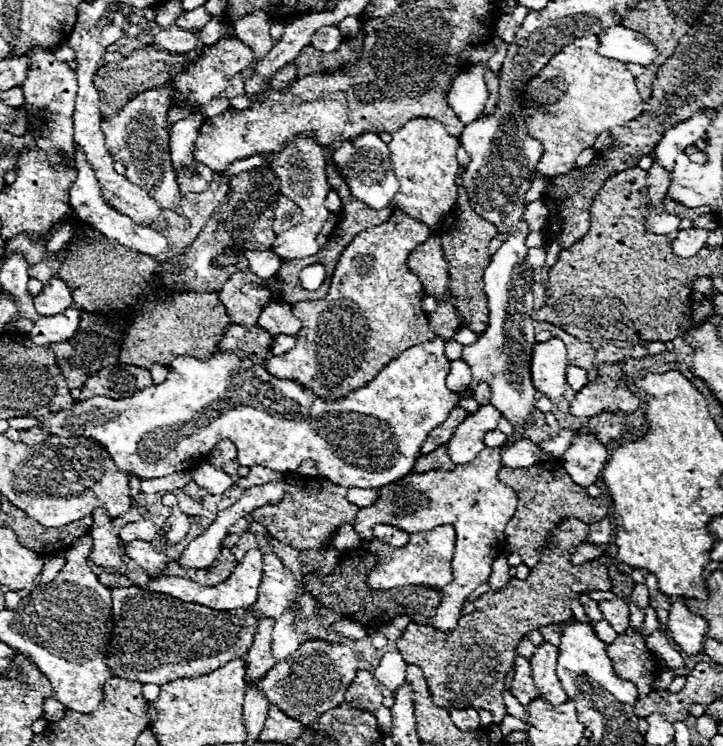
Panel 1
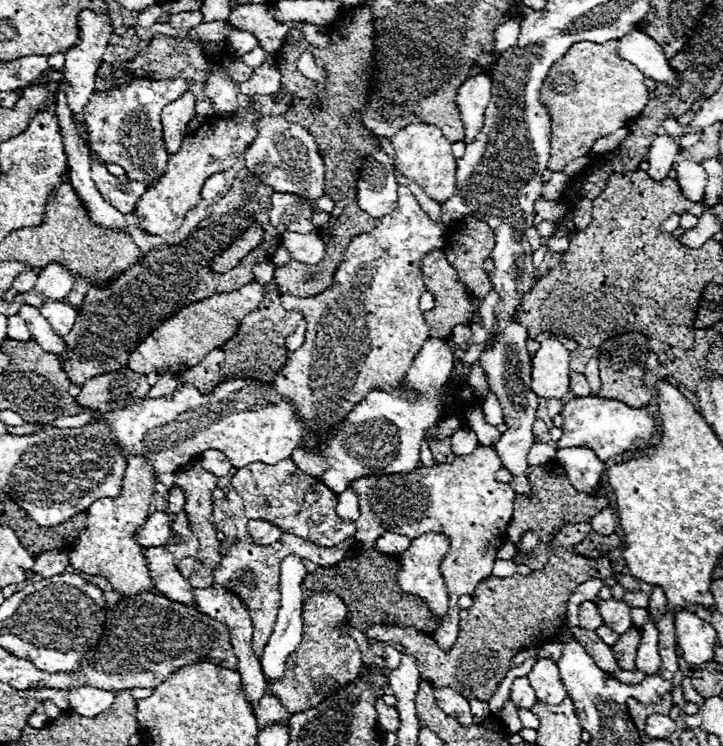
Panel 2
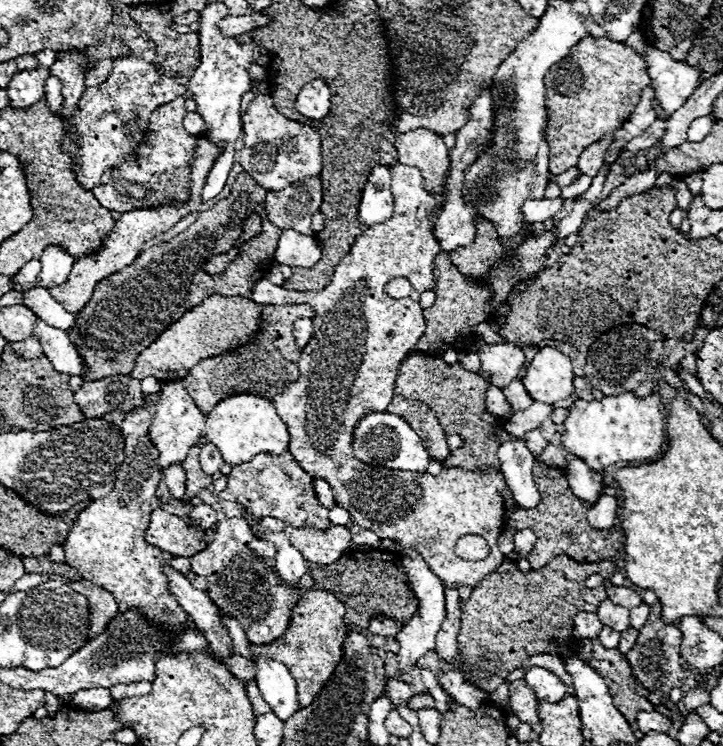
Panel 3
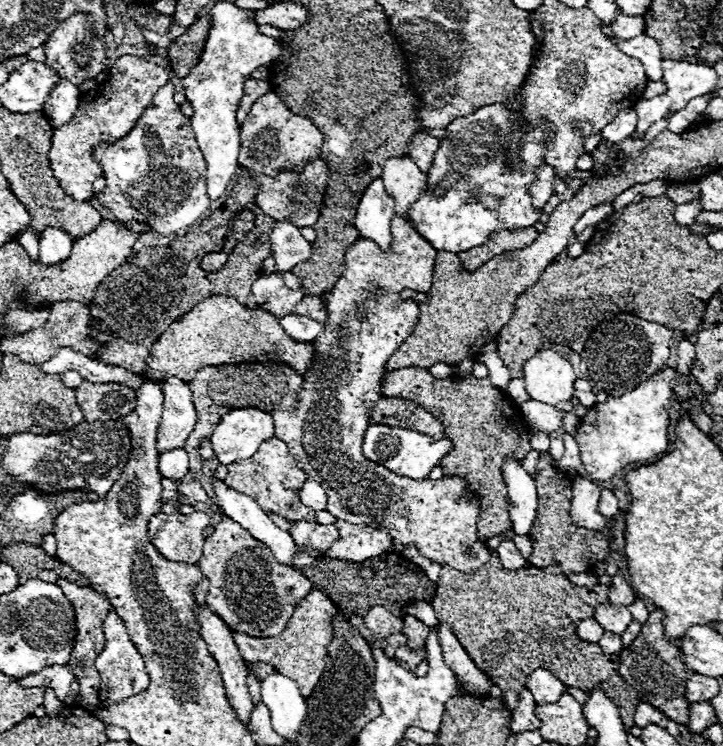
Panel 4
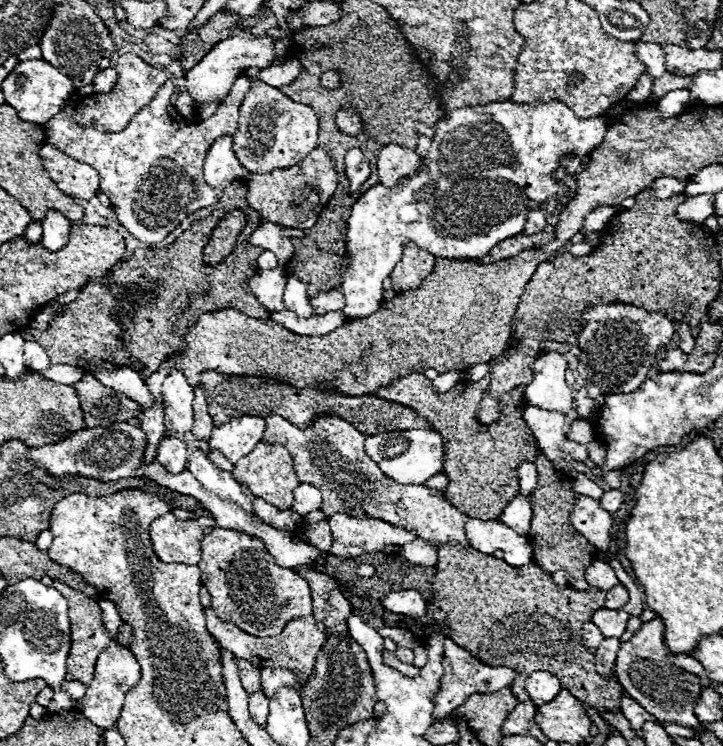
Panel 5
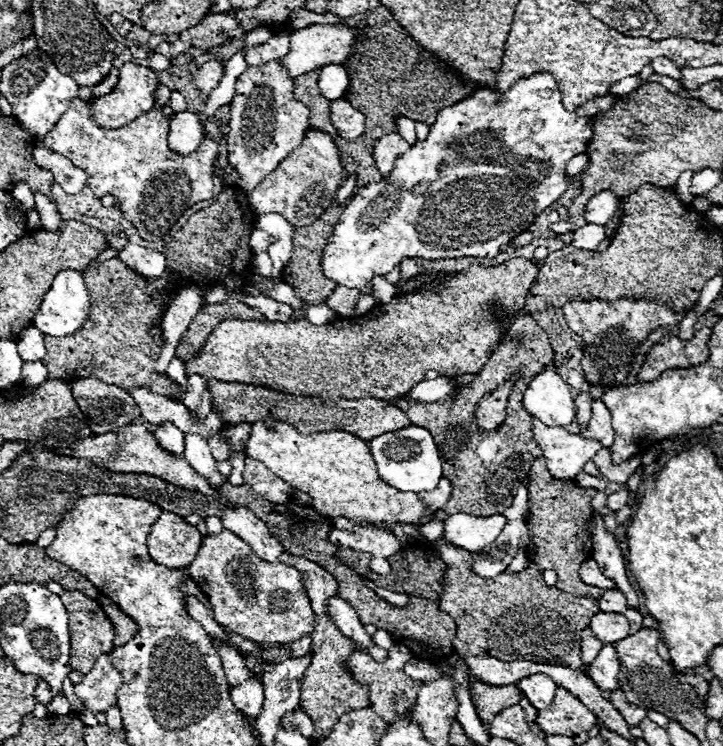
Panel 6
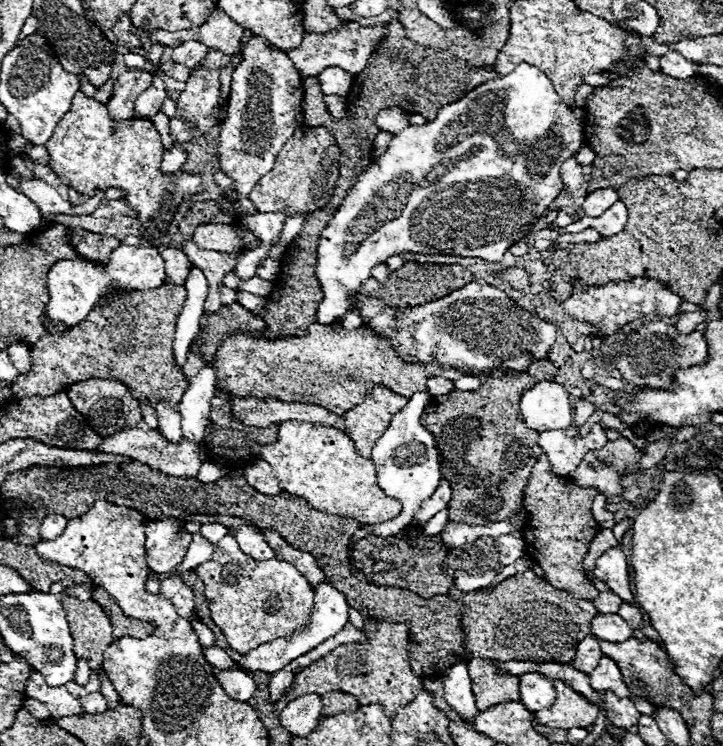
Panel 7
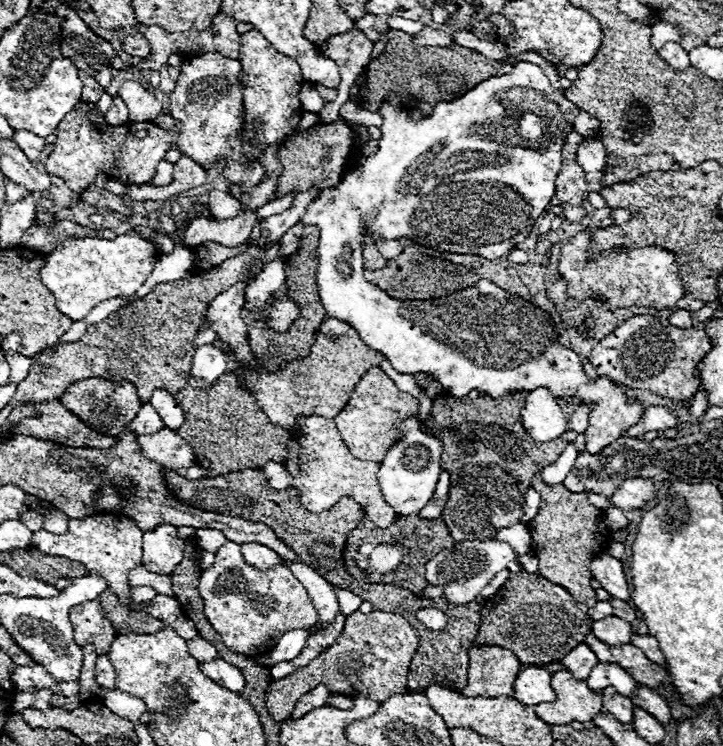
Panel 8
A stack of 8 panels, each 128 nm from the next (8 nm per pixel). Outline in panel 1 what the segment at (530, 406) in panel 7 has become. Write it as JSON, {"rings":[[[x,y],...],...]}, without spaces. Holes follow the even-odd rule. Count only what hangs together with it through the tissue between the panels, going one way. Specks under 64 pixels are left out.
{"rings":[[[550,338],[548,342],[538,342],[532,350],[532,384],[538,392],[548,398],[560,398],[566,390],[566,368],[568,356],[566,346],[560,338]]]}

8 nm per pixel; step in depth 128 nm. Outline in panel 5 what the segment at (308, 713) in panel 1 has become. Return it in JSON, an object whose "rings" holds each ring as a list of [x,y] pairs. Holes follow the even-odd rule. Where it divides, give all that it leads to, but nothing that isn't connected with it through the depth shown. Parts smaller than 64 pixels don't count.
{"rings":[[[204,608],[204,614],[206,614],[206,628],[210,630],[212,638],[224,648],[224,650],[230,650],[236,658],[244,658],[248,662],[252,662],[254,666],[258,668],[278,668],[278,666],[286,666],[286,668],[292,668],[296,670],[296,674],[300,676],[302,684],[308,680],[308,676],[312,676],[314,672],[314,662],[316,662],[316,656],[324,644],[324,632],[318,630],[312,614],[310,616],[302,616],[302,618],[296,618],[292,622],[286,624],[284,632],[278,636],[278,638],[256,638],[256,636],[250,636],[246,632],[242,632],[238,626],[234,626],[232,622],[224,622],[220,620],[212,608]]]}

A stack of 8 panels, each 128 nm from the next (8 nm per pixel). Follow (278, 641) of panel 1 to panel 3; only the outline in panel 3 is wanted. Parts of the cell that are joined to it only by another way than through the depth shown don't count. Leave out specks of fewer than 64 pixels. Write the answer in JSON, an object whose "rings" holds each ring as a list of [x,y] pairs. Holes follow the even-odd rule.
{"rings":[[[256,532],[258,538],[266,540],[266,542],[274,542],[274,546],[278,546],[278,558],[276,558],[276,572],[282,574],[282,578],[286,582],[300,582],[300,578],[304,574],[308,574],[308,562],[304,560],[304,556],[290,544],[290,540],[286,538],[284,532]],[[258,658],[256,664],[258,672],[254,680],[260,688],[260,694],[266,698],[272,712],[282,718],[282,722],[286,722],[300,710],[294,678],[284,664],[270,658]]]}

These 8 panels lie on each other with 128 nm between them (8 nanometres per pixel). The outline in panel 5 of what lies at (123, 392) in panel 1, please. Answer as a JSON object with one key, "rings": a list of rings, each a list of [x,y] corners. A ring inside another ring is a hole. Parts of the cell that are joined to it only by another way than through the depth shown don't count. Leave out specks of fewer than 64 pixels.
{"rings":[[[92,374],[74,384],[76,394],[86,414],[86,428],[112,426],[114,422],[128,422],[140,416],[140,406],[126,394],[100,384]]]}

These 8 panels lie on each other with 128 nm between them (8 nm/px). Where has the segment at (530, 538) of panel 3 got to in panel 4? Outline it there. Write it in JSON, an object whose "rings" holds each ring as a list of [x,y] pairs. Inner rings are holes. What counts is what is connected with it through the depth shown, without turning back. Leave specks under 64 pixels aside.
{"rings":[[[508,458],[508,462],[502,466],[502,474],[508,486],[508,496],[510,496],[510,522],[512,530],[516,534],[528,534],[534,518],[536,518],[536,508],[538,508],[538,494],[536,494],[536,484],[534,478],[526,474],[526,470],[520,466],[518,460]],[[506,538],[500,544],[500,548],[496,550],[496,554],[498,554],[502,566],[508,568],[508,570],[516,570],[516,568],[524,568],[526,566],[526,562],[520,558],[520,552],[516,550],[516,546],[514,546],[514,542],[510,538]]]}

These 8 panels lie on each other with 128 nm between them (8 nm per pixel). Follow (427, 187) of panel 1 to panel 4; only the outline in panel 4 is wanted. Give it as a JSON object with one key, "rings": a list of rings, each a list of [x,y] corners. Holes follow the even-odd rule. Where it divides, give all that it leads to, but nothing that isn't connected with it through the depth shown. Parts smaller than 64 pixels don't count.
{"rings":[[[418,132],[416,138],[414,138],[412,144],[410,144],[408,156],[410,156],[414,162],[418,162],[418,168],[420,168],[422,172],[428,172],[428,170],[430,170],[432,156],[434,156],[438,144],[440,144],[438,138],[434,138],[434,136],[426,134],[426,132]]]}

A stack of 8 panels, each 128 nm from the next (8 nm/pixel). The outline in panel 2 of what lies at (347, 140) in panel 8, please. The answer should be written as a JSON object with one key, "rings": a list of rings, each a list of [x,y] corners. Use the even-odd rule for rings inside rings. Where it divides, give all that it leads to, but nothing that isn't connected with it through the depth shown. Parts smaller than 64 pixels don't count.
{"rings":[[[272,194],[272,208],[270,208],[270,224],[284,234],[286,230],[298,230],[300,234],[314,232],[312,224],[312,204],[306,202],[300,194]]]}

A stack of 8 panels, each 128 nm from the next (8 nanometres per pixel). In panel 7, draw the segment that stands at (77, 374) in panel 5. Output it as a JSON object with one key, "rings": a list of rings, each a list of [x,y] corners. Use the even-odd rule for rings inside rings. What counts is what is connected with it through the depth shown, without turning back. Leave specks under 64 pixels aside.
{"rings":[[[22,342],[10,344],[8,354],[10,354],[10,360],[20,374],[30,372],[30,348],[26,344],[22,344]]]}

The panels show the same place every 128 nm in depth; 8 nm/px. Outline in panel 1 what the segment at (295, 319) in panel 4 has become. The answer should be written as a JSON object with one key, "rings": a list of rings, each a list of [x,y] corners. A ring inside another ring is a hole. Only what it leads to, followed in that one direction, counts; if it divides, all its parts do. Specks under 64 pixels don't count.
{"rings":[[[280,334],[272,344],[272,352],[274,354],[284,354],[284,352],[292,350],[296,346],[296,342],[298,342],[298,334],[296,336],[282,336]]]}

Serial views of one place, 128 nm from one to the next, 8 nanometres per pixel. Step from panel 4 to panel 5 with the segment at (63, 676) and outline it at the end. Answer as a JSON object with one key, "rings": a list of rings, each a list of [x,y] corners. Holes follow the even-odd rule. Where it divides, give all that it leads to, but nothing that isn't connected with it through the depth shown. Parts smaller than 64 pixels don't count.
{"rings":[[[64,680],[64,682],[62,682],[62,688],[64,688],[74,700],[80,700],[80,698],[84,696],[84,684],[82,684],[82,682],[76,682],[76,680],[74,680],[74,682],[66,682],[66,680]]]}

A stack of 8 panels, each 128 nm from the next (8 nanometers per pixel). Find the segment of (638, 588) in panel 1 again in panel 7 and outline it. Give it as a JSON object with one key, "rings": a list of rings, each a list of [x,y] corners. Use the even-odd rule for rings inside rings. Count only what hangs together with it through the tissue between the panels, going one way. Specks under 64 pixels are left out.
{"rings":[[[600,592],[600,596],[594,600],[598,614],[616,614],[620,604],[622,604],[622,598],[618,598],[614,592]]]}

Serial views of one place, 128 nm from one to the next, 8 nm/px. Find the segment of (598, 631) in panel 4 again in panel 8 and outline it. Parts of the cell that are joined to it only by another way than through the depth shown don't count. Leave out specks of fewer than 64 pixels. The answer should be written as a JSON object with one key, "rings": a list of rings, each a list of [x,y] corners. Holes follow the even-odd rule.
{"rings":[[[580,644],[570,654],[566,654],[566,658],[562,658],[560,664],[566,670],[570,670],[574,674],[574,678],[584,680],[590,674],[590,670],[598,664],[598,658],[596,658],[596,654],[588,646]]]}

